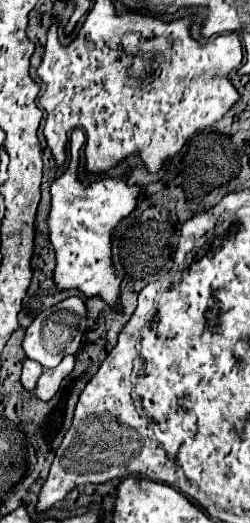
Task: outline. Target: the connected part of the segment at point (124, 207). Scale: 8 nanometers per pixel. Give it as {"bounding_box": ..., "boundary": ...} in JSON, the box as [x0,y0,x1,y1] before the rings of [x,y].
{"bounding_box":[49,129,139,305],"boundary":[[[74,129],[70,136],[71,161],[67,171],[51,185],[51,213],[49,213],[49,237],[55,247],[57,267],[55,281],[59,289],[81,289],[87,297],[99,295],[109,305],[115,305],[119,297],[121,277],[111,267],[111,241],[109,235],[115,225],[135,209],[135,195],[139,187],[129,187],[125,179],[101,177],[91,185],[81,185],[77,179],[79,149],[85,142],[81,129]]]}

